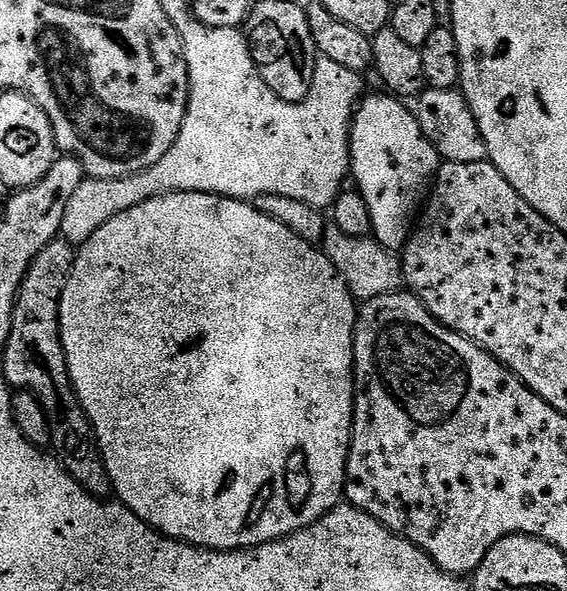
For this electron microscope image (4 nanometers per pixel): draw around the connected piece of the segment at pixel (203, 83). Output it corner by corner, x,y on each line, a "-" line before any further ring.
195,21
189,22
187,28
183,28
184,52
186,53
186,69
188,70
188,108
184,114
184,120
180,126
178,137
166,149
166,153
155,163
145,166
143,169
126,175
121,175
115,179
97,179
95,177
86,177
74,189
74,197
70,197
70,205
66,205
66,213
62,217
60,226
60,235
67,239
73,245
83,245
88,242
91,235
106,221
110,221
118,213
126,209
134,209
140,203
145,203
148,199
153,199
156,195
164,195
168,191
205,191
215,195
225,195
231,199
243,199
245,201
255,200
257,195
278,194
282,197
293,198
294,201
304,202
306,205
319,209
328,209
341,195
342,188
350,175
350,149
348,148
348,130
352,127
353,114
362,98
360,91
359,78
348,77
352,79
323,79
317,77
312,81
312,92
305,97
301,103
291,103
282,101
270,85
261,77
260,70
256,67
256,62
252,56
252,50
248,44
248,36
238,27
207,27

